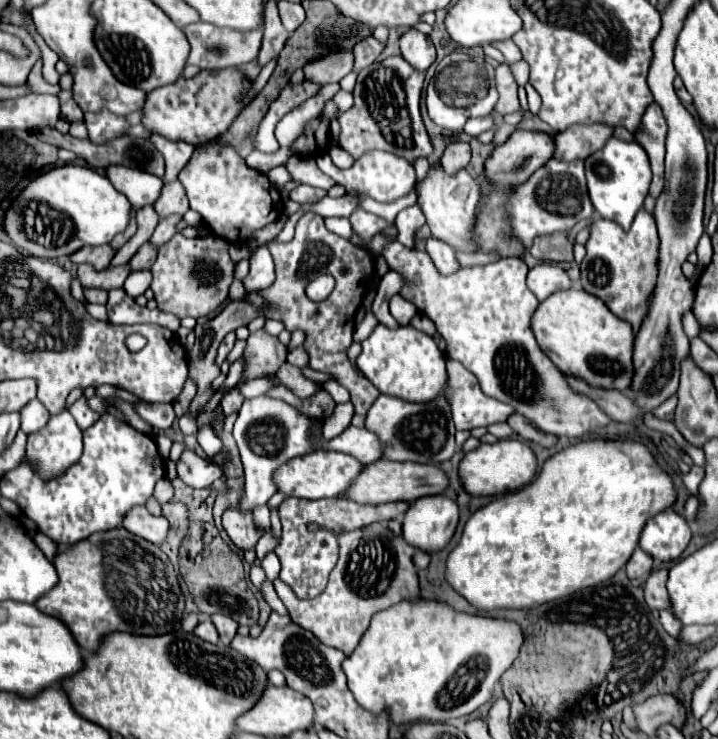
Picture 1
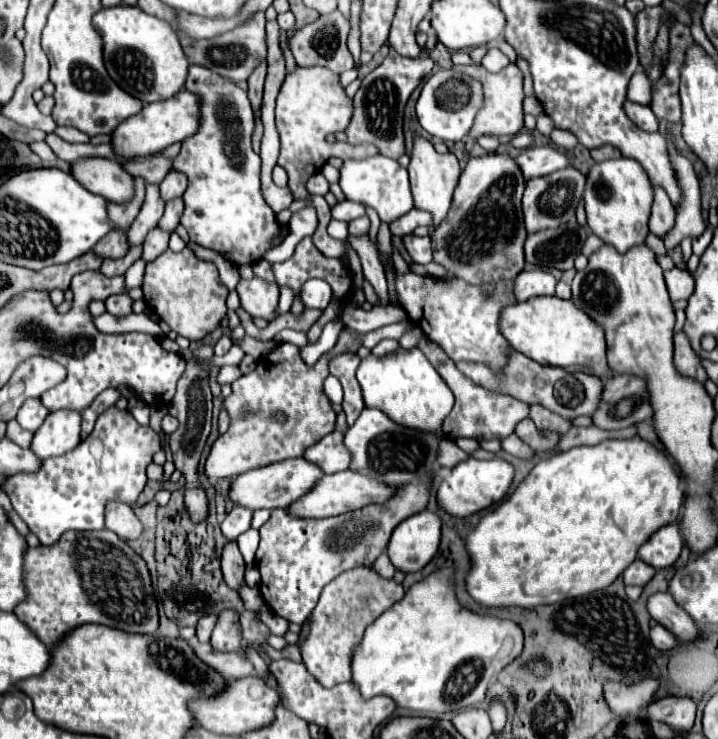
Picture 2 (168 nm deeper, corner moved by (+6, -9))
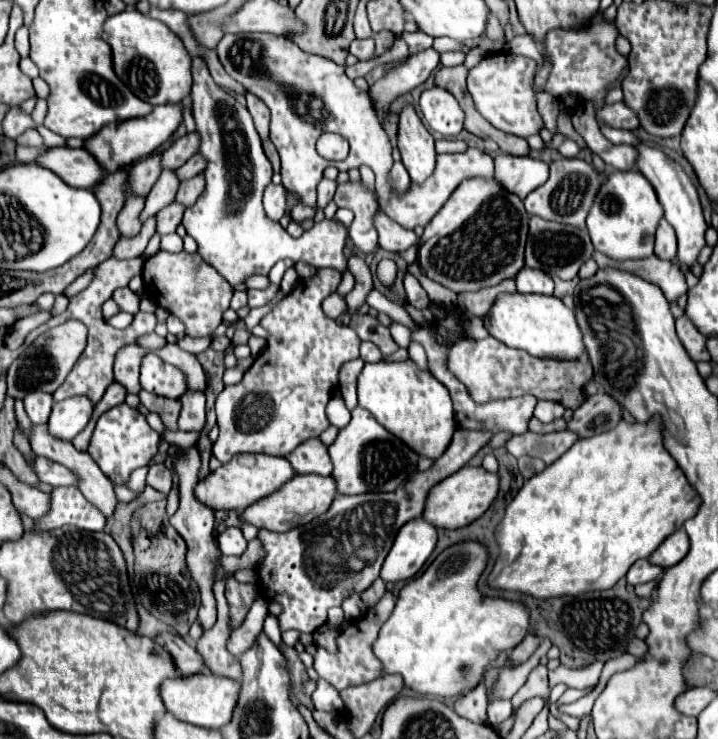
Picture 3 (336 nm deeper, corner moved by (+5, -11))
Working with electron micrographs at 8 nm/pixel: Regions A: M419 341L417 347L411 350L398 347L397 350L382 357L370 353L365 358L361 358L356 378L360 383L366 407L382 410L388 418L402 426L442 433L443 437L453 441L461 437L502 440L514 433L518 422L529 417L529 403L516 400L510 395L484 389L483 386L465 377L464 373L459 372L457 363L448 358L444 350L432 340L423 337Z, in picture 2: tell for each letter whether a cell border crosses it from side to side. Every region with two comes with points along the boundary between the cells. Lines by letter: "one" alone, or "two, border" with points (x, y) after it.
A: two, border (416, 347), (444, 380), (454, 399), (453, 405), (442, 420), (441, 432)

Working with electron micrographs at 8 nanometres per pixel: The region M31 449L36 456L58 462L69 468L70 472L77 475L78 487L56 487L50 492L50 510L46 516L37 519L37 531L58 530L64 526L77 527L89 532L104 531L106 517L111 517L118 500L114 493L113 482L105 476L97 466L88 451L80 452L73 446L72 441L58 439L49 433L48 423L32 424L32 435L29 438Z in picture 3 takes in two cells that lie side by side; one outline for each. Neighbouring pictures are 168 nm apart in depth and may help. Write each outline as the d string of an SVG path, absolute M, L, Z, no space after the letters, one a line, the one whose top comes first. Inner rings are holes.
M48 423L32 424L32 435L29 438L29 442L36 456L58 462L58 464L69 468L70 472L74 472L74 475L77 475L79 479L78 489L83 493L85 499L93 504L93 506L96 506L105 518L111 517L118 503L113 490L114 484L109 480L109 477L105 476L101 468L97 466L97 463L92 459L92 455L88 454L88 451L80 452L73 446L72 441L58 439L56 436L50 435Z
M56 487L50 492L50 510L37 519L37 531L58 530L64 526L89 532L104 531L104 515L89 503L78 487Z

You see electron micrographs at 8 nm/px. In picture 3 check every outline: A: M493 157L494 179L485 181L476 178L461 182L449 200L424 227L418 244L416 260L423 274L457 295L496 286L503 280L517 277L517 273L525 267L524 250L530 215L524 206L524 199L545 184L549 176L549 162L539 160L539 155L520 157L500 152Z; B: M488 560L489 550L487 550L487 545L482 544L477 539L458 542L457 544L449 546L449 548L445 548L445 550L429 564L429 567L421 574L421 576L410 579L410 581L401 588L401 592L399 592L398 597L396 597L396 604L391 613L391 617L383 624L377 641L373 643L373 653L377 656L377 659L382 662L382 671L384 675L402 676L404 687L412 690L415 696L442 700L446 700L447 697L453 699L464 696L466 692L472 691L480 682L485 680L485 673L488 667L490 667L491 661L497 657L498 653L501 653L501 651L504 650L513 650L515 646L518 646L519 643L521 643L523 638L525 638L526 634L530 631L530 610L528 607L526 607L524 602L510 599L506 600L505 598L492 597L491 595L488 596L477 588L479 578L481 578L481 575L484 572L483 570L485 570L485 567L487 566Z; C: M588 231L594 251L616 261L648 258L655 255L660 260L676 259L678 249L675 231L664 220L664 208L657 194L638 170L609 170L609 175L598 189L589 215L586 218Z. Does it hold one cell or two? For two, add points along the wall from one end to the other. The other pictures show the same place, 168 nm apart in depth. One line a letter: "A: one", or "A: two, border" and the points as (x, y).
A: two, border (494, 178), (506, 191), (512, 192), (523, 199)
B: one
C: two, border (663, 219), (657, 224), (655, 231), (653, 240), (654, 254)

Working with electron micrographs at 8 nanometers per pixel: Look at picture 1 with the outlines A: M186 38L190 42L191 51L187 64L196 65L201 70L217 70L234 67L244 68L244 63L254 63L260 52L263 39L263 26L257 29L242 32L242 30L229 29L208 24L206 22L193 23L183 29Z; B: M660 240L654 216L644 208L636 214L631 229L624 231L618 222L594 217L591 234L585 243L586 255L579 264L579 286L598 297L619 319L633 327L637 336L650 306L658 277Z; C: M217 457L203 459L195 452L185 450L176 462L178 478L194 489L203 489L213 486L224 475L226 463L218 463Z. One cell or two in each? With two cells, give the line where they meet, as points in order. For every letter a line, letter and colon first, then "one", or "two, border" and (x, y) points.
A: one
B: one
C: one

